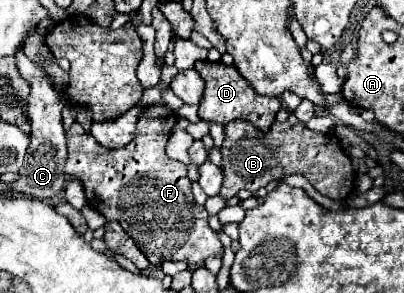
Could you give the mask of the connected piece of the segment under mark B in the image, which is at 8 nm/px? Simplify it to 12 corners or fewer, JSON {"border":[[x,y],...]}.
{"border":[[274,121],[224,129],[220,195],[304,175],[330,199],[354,193],[334,133]]}

